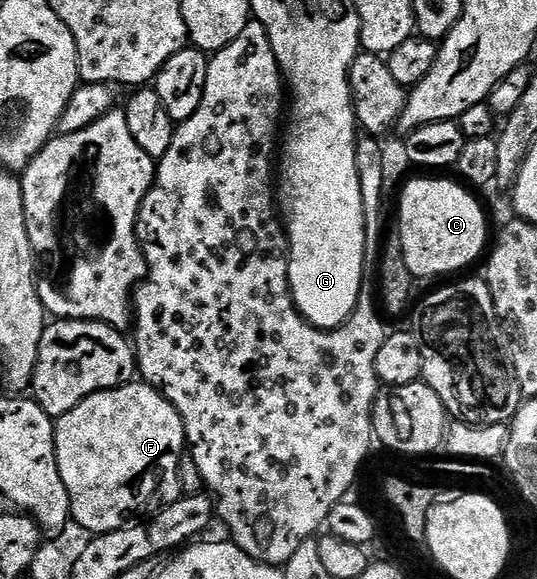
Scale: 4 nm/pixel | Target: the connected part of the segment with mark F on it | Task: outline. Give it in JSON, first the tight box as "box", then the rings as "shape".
{"box":[55,383,188,534],"shape":[[[132,383],[129,385],[118,385],[116,389],[106,389],[100,393],[94,393],[86,397],[73,411],[61,415],[55,421],[55,450],[57,451],[57,467],[61,471],[61,479],[65,483],[65,491],[69,491],[69,503],[71,504],[71,515],[74,524],[79,524],[81,528],[88,529],[88,534],[111,533],[115,529],[122,529],[128,524],[127,517],[142,511],[146,505],[151,505],[154,501],[158,503],[170,503],[181,496],[179,488],[179,465],[185,456],[188,448],[187,436],[185,435],[185,423],[181,415],[177,415],[177,407],[169,403],[163,394],[153,386],[146,383]]]}

